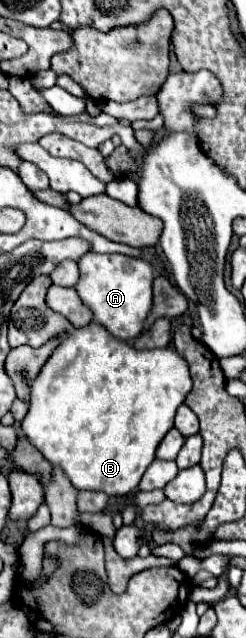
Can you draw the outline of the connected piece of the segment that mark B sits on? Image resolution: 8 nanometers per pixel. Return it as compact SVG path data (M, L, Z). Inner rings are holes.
M92 322L92 324L84 326L84 328L74 328L72 332L68 332L62 338L62 342L54 348L54 352L46 360L44 368L38 372L36 380L32 382L30 410L28 410L26 418L22 420L22 430L30 438L30 442L44 454L44 458L50 464L56 464L56 466L60 466L66 472L66 476L72 480L74 488L78 488L78 490L104 490L108 496L126 496L126 494L130 494L130 492L134 492L138 488L138 482L142 480L146 468L154 460L154 452L156 452L160 440L174 426L174 416L176 416L178 406L184 402L184 398L188 396L190 390L192 390L192 378L190 378L188 364L186 364L186 360L176 350L172 350L172 348L136 350L130 344L114 338L104 326Z

